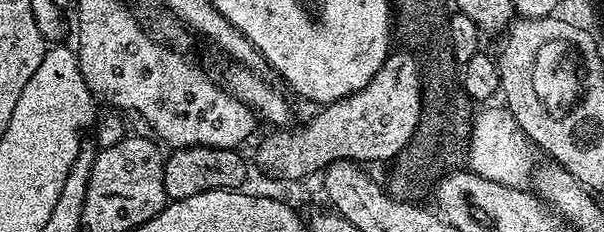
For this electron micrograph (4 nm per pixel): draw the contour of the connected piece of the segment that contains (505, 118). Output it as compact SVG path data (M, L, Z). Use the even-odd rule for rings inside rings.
M494 107L483 108L486 110L483 113L481 110L472 122L468 150L469 168L489 181L495 181L513 189L526 189L536 172L535 150L527 137L522 134L521 127L516 123L509 109L490 108Z

